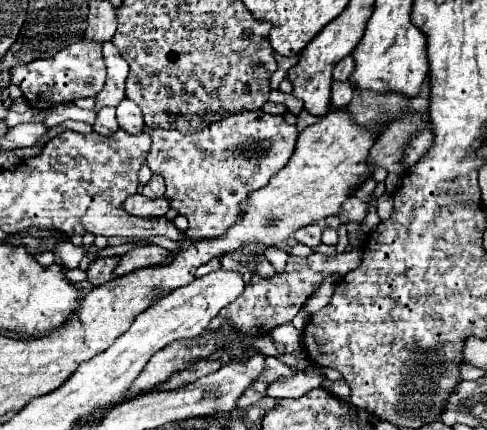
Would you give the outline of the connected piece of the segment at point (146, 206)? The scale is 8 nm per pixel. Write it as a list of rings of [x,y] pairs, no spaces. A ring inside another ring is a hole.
[[[134,194],[130,198],[124,200],[122,208],[130,214],[130,216],[140,216],[140,218],[162,218],[168,208],[170,202],[166,198],[156,198],[156,200],[146,200],[142,194]]]

